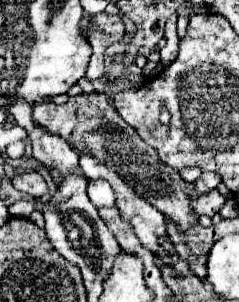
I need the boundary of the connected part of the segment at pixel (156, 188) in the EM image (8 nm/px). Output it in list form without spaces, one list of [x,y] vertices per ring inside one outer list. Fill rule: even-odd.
[[[106,92],[78,94],[74,98],[68,98],[68,102],[62,106],[54,102],[40,102],[34,106],[34,122],[56,136],[62,136],[74,148],[78,148],[78,144],[86,144],[98,160],[110,164],[110,168],[114,168],[124,180],[128,180],[128,184],[140,196],[146,196],[150,204],[154,204],[162,214],[170,216],[182,230],[194,224],[194,210],[190,208],[190,198],[206,194],[222,182],[218,174],[200,174],[200,178],[192,184],[184,182],[180,174],[174,168],[162,164],[154,148],[150,148],[136,134],[136,130],[120,118],[116,108],[110,104]]]

